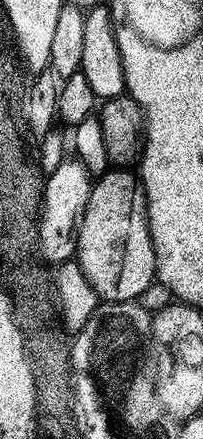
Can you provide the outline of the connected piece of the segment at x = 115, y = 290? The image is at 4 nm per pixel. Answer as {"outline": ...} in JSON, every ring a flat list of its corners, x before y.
{"outline":[[109,169,92,184,82,229,78,233,75,259,80,274,81,271,85,274,91,291,106,303,137,301,155,282,157,273,157,258,145,208,145,188,141,186,140,178,131,172,129,169]]}

